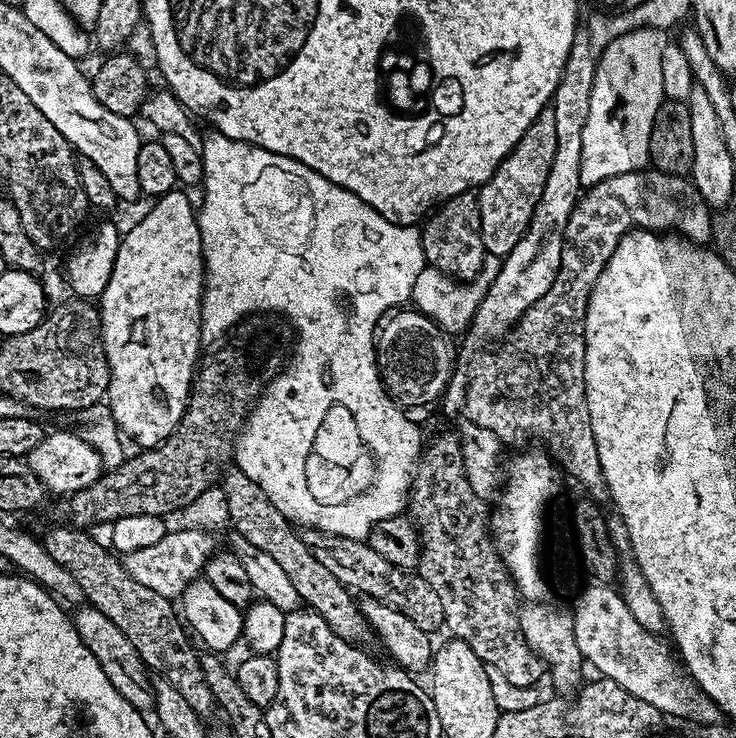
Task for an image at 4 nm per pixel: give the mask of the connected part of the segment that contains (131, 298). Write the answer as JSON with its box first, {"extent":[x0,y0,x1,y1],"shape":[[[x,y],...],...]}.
{"extent":[98,190,204,449],"shape":[[[173,190],[159,197],[153,203],[156,205],[128,233],[123,233],[120,245],[116,247],[114,262],[102,285],[104,293],[101,294],[100,300],[98,299],[100,329],[102,330],[104,349],[110,366],[110,386],[106,397],[106,408],[112,419],[115,420],[117,429],[129,441],[131,441],[130,439],[137,440],[141,449],[155,448],[157,444],[161,444],[166,438],[170,438],[172,432],[175,432],[184,413],[184,407],[188,405],[188,398],[192,391],[194,373],[198,368],[196,355],[202,351],[200,343],[200,299],[204,297],[204,251],[202,250],[202,238],[200,237],[200,221],[194,204],[191,204],[180,192],[184,193],[180,190]]]}

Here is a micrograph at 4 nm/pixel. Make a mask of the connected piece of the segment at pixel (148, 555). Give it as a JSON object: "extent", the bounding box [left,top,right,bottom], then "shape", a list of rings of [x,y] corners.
{"extent":[123,530,217,601],"shape":[[[181,530],[177,533],[166,532],[165,537],[154,546],[145,546],[127,553],[123,557],[124,569],[142,586],[154,590],[170,601],[183,597],[185,590],[195,584],[203,573],[204,566],[217,551],[217,538],[211,531]]]}

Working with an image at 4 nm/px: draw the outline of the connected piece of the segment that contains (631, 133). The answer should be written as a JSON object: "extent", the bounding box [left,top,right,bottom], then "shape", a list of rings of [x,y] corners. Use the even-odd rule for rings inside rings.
{"extent":[581,28,666,186],"shape":[[[638,28],[614,38],[596,61],[596,77],[590,94],[590,115],[582,130],[581,185],[591,186],[618,174],[639,172],[649,167],[648,147],[650,126],[654,126],[654,114],[665,100],[662,90],[662,50],[666,43],[665,33],[659,28]]]}

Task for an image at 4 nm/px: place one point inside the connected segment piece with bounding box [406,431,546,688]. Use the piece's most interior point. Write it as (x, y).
(458, 556)

